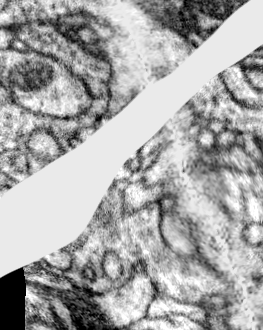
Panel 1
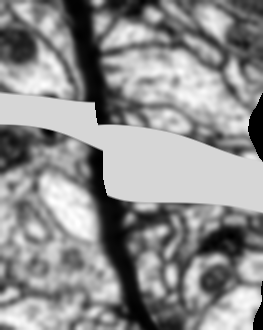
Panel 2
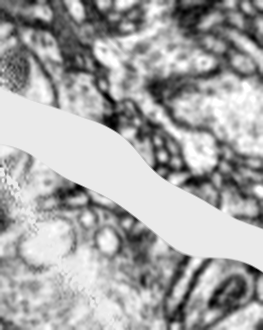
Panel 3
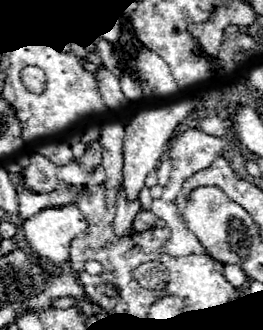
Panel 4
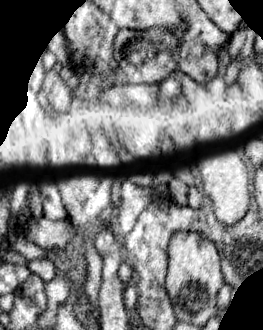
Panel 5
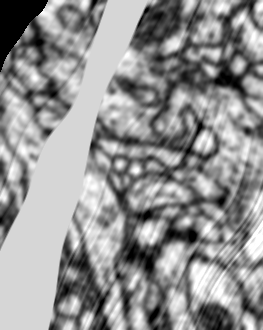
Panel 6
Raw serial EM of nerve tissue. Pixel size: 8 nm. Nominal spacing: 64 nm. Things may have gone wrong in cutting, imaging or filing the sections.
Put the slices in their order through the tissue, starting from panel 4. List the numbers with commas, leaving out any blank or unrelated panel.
4, 1, 6, 5, 2, 3

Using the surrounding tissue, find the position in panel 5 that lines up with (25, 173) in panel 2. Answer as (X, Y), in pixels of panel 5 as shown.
(247, 220)

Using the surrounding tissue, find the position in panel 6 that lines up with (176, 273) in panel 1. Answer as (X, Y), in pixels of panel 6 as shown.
(228, 121)

